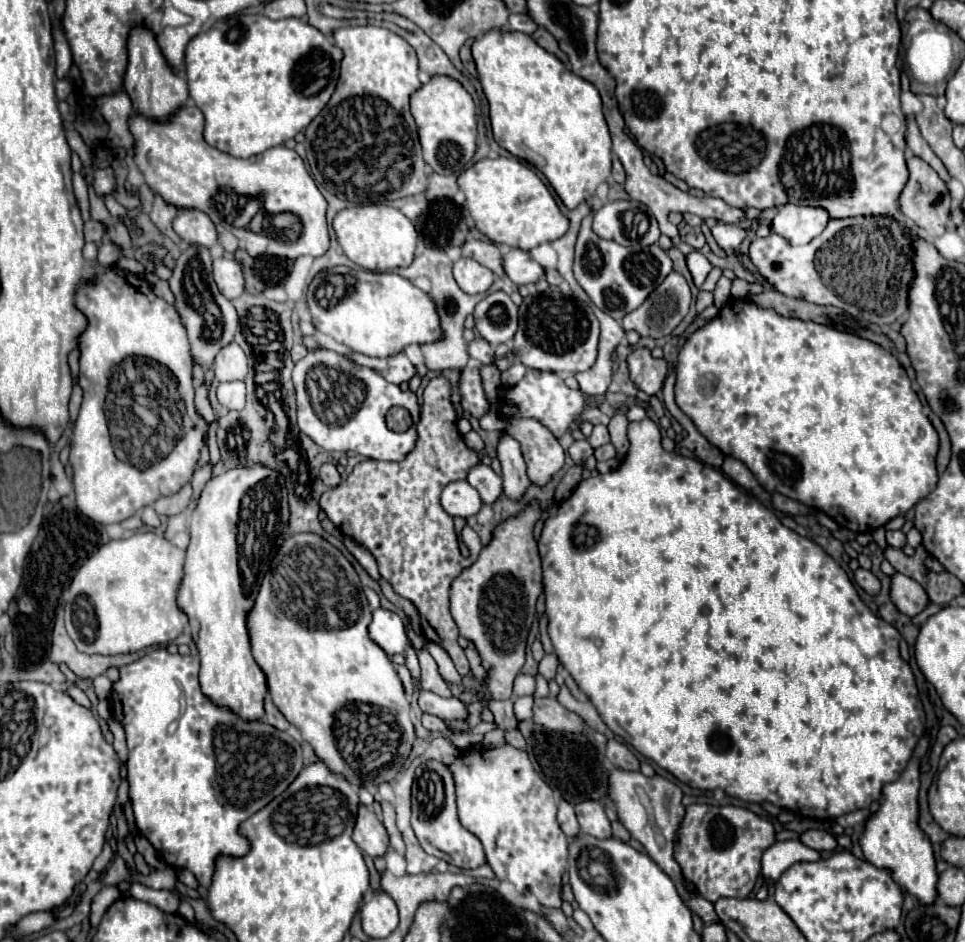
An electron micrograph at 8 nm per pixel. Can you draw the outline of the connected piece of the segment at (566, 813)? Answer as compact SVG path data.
M561 801L557 819L559 819L559 825L561 825L561 829L563 829L563 833L565 833L567 837L579 835L579 823L577 823L577 819L575 819L575 811L573 811L573 807L571 807L567 801Z

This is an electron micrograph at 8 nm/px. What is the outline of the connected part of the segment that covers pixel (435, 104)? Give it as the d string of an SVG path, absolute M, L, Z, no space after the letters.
M433 75L411 95L411 115L417 123L425 163L439 175L461 173L475 153L477 139L475 103L467 89L447 75Z

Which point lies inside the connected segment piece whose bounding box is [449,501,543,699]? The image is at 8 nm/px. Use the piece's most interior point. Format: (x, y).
(497, 594)

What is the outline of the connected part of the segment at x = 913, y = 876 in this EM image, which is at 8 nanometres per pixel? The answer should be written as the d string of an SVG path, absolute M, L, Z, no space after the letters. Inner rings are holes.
M925 735L919 741L915 755L909 761L909 767L903 771L903 775L895 783L889 783L887 787L883 787L883 803L867 819L865 831L859 839L865 859L877 867L891 869L893 879L901 887L905 887L911 895L915 895L921 903L933 903L937 897L937 871L935 871L935 857L933 857L931 841L917 823L917 817L919 817L919 805L917 805L919 757L925 755L927 747L929 747L929 739Z

